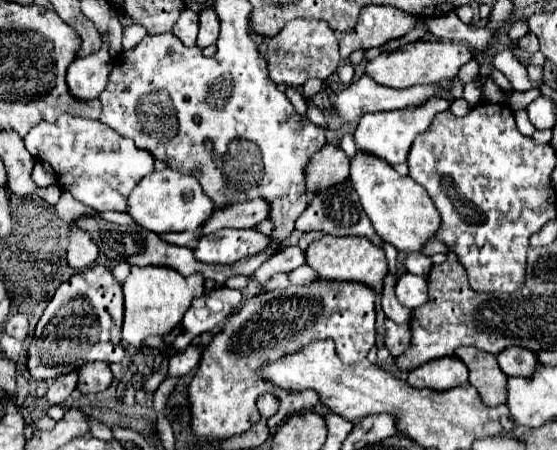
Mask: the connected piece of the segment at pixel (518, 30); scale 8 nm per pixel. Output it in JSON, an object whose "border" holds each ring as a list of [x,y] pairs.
{"border":[[[517,19],[513,25],[511,25],[511,29],[509,29],[509,37],[511,37],[511,41],[519,41],[523,35],[527,35],[529,33],[529,27],[525,27],[525,19]]]}

